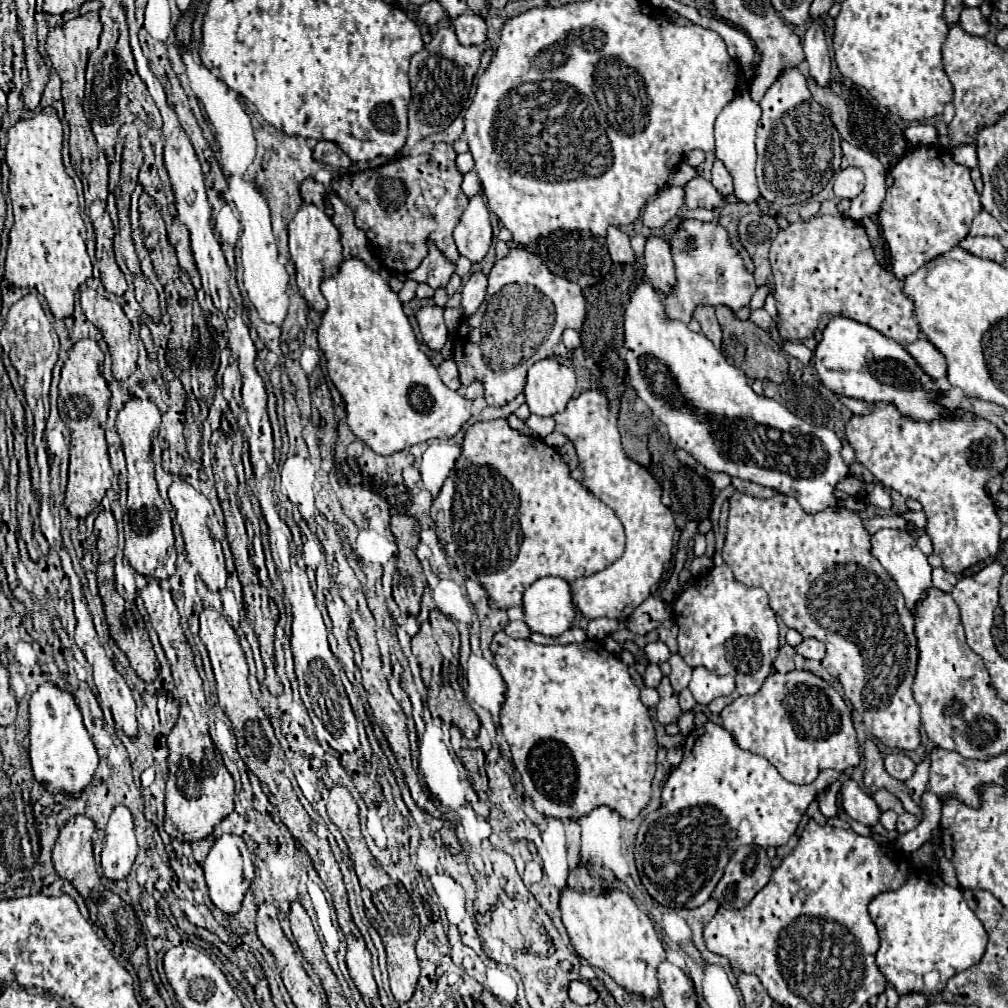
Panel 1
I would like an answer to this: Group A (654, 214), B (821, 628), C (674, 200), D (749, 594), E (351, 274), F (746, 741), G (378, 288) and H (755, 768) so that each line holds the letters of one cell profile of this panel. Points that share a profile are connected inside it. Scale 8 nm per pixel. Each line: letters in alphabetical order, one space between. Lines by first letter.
A C
B
D
E G
F
H

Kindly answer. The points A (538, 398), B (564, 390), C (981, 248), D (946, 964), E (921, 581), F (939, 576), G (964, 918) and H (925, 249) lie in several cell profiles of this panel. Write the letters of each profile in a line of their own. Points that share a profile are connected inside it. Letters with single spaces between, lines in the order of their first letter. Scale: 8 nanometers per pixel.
A B
C
D G
E
F
H

